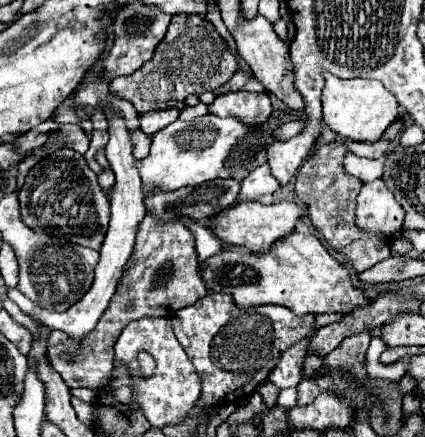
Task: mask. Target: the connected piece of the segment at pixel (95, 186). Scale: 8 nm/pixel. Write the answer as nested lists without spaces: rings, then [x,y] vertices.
[[[66,148],[48,154],[28,172],[18,196],[22,220],[34,232],[66,238],[68,242],[100,250],[108,230],[110,202],[82,154]]]

